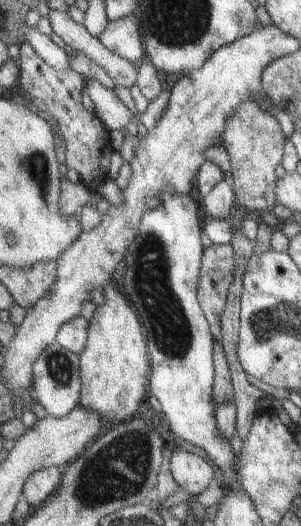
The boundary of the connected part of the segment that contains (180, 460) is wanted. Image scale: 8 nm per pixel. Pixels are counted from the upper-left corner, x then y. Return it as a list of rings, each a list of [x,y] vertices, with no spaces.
[[[174,450],[172,453],[172,476],[188,498],[194,499],[208,488],[214,479],[214,468],[202,456],[181,450]]]

